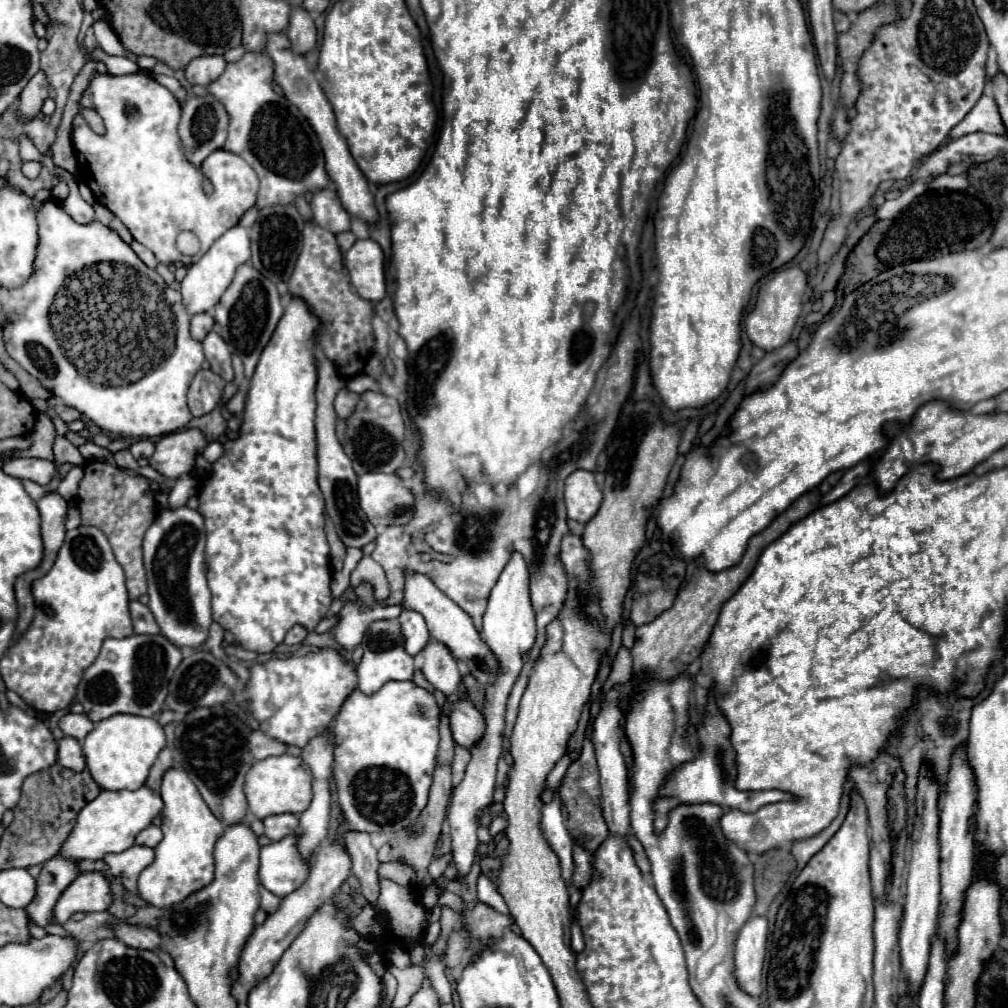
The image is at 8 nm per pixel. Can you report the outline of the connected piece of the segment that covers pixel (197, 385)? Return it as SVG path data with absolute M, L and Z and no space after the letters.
M202 369L190 383L188 389L188 407L194 417L202 417L210 413L222 399L222 389L226 381L212 373L210 369Z

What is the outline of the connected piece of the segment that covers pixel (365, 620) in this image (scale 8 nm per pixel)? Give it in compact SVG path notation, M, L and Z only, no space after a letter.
M366 581L352 587L352 591L356 593L356 601L344 603L338 613L338 623L332 627L334 641L346 651L354 651L360 645L370 623L396 619L402 613L400 605L380 605L380 601L374 597L372 585Z

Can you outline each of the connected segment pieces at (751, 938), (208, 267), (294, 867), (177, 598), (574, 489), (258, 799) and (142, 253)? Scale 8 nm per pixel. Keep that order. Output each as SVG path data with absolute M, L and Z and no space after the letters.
M752 915L738 933L736 939L736 979L740 987L758 997L762 993L760 977L762 977L762 963L766 955L766 939L768 939L768 921L762 915Z
M242 225L232 227L230 231L226 231L220 239L214 241L214 245L202 255L200 261L196 261L194 265L188 267L188 273L182 281L182 303L186 307L186 311L190 315L198 315L198 313L206 313L210 311L218 299L222 297L222 293L226 291L226 287L232 283L236 267L246 263L250 259L250 237L248 231Z
M284 837L282 841L270 843L260 849L260 883L274 895L286 897L296 891L308 877L308 865L294 849L298 837Z
M188 507L180 509L164 509L156 515L154 523L144 535L144 567L146 567L146 579L148 579L148 607L166 639L174 643L176 647L190 647L200 649L208 639L208 627L212 623L212 607L210 607L210 589L206 583L206 563L204 563L204 517Z
M574 471L566 479L566 489L564 489L564 501L568 509L568 519L574 519L578 523L588 523L602 501L602 491L596 485L594 473L590 471Z
M278 755L270 759L256 761L254 767L246 773L244 793L250 805L250 813L258 819L278 815L278 813L302 813L310 805L312 799L312 775L306 763L300 757L292 755Z
M132 241L132 245L130 245L130 247L134 249L134 253L136 253L136 255L138 255L138 257L148 265L148 267L152 267L152 269L154 269L154 267L158 265L158 261L156 261L154 253L152 253L150 249L146 249L144 245L140 245L138 241Z

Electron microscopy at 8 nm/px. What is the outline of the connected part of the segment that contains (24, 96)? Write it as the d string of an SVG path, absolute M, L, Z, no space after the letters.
M38 71L30 81L28 85L24 87L24 91L20 93L20 99L18 99L18 121L30 121L34 119L40 109L42 109L42 103L44 99L48 97L48 79L42 71Z

